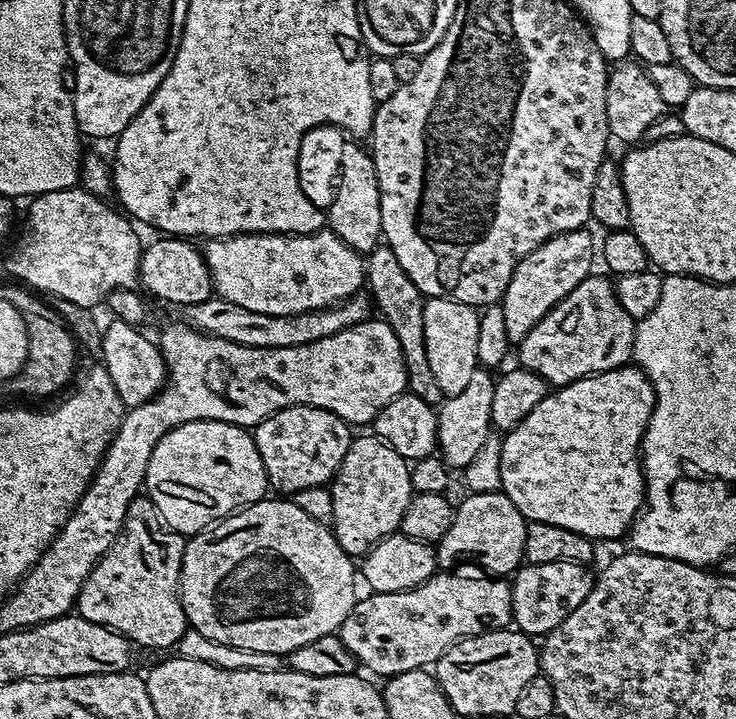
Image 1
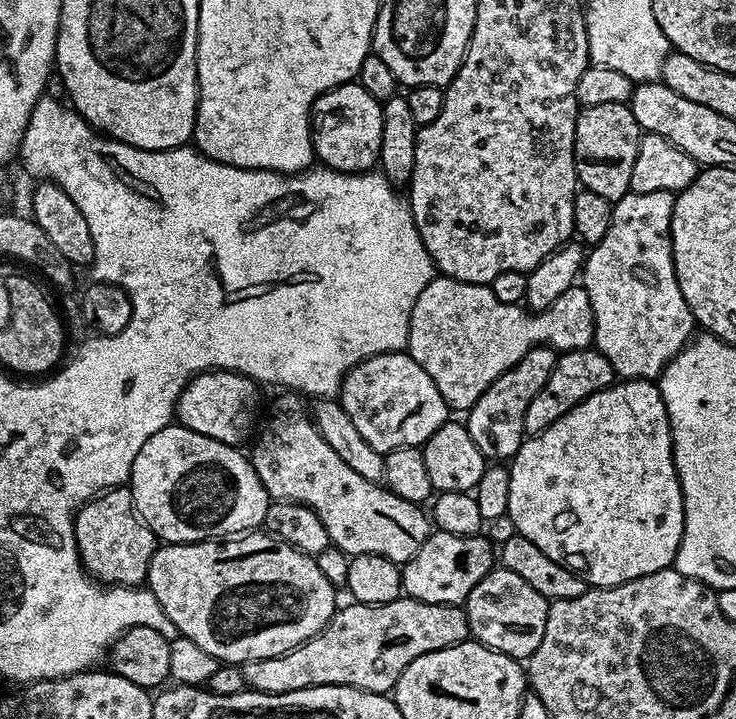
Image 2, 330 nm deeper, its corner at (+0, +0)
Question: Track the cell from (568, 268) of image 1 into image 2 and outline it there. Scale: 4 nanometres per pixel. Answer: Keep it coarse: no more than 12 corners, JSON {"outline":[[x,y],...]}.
{"outline":[[532,348],[467,409],[474,446],[492,462],[526,439],[526,406],[557,351]]}

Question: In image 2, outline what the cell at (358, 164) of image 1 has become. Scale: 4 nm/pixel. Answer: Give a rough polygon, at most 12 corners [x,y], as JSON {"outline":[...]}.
{"outline":[[359,82],[323,92],[312,151],[335,172],[377,167],[382,104]]}

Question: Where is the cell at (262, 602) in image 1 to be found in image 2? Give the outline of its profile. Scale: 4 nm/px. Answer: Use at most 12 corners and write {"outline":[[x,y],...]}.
{"outline":[[264,530],[164,544],[146,587],[228,666],[338,611],[318,562]]}

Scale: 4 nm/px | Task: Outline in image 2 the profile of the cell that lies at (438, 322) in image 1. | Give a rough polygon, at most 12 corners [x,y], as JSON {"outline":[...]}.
{"outline":[[437,275],[409,356],[467,410],[532,348],[594,344],[573,286],[534,312]]}

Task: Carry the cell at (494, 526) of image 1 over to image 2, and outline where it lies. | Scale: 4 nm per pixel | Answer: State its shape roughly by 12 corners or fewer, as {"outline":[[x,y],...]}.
{"outline":[[436,530],[402,565],[409,600],[460,606],[493,567],[484,534]]}

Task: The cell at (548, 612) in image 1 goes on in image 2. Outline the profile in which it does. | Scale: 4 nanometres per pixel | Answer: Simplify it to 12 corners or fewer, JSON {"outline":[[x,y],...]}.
{"outline":[[493,567],[466,601],[471,639],[527,661],[549,603]]}

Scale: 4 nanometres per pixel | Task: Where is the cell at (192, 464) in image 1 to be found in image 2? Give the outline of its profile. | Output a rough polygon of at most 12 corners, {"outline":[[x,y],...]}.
{"outline":[[167,424],[130,487],[164,544],[259,529],[270,503],[239,447]]}

